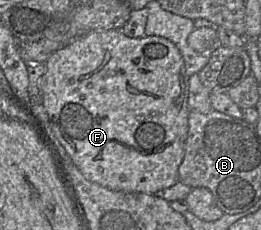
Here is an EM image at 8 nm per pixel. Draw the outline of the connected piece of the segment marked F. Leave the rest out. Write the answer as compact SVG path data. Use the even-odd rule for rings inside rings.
M119 29L89 31L56 50L45 64L46 71L39 79L39 89L42 95L42 104L50 121L51 137L57 146L64 148L72 162L87 180L113 191L145 194L155 194L179 182L178 169L184 158L185 143L189 129L189 76L186 74L184 59L174 43L161 36L131 38L124 35Z

